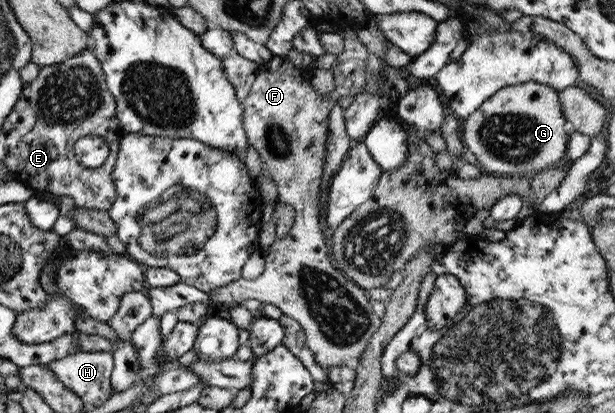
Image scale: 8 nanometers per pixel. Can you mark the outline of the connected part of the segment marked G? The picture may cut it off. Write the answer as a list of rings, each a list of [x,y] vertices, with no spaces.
[[[528,82],[503,87],[485,99],[462,122],[460,143],[477,159],[477,167],[484,175],[509,177],[530,171],[539,173],[542,169],[565,163],[569,127],[560,113],[556,91],[545,85]]]

